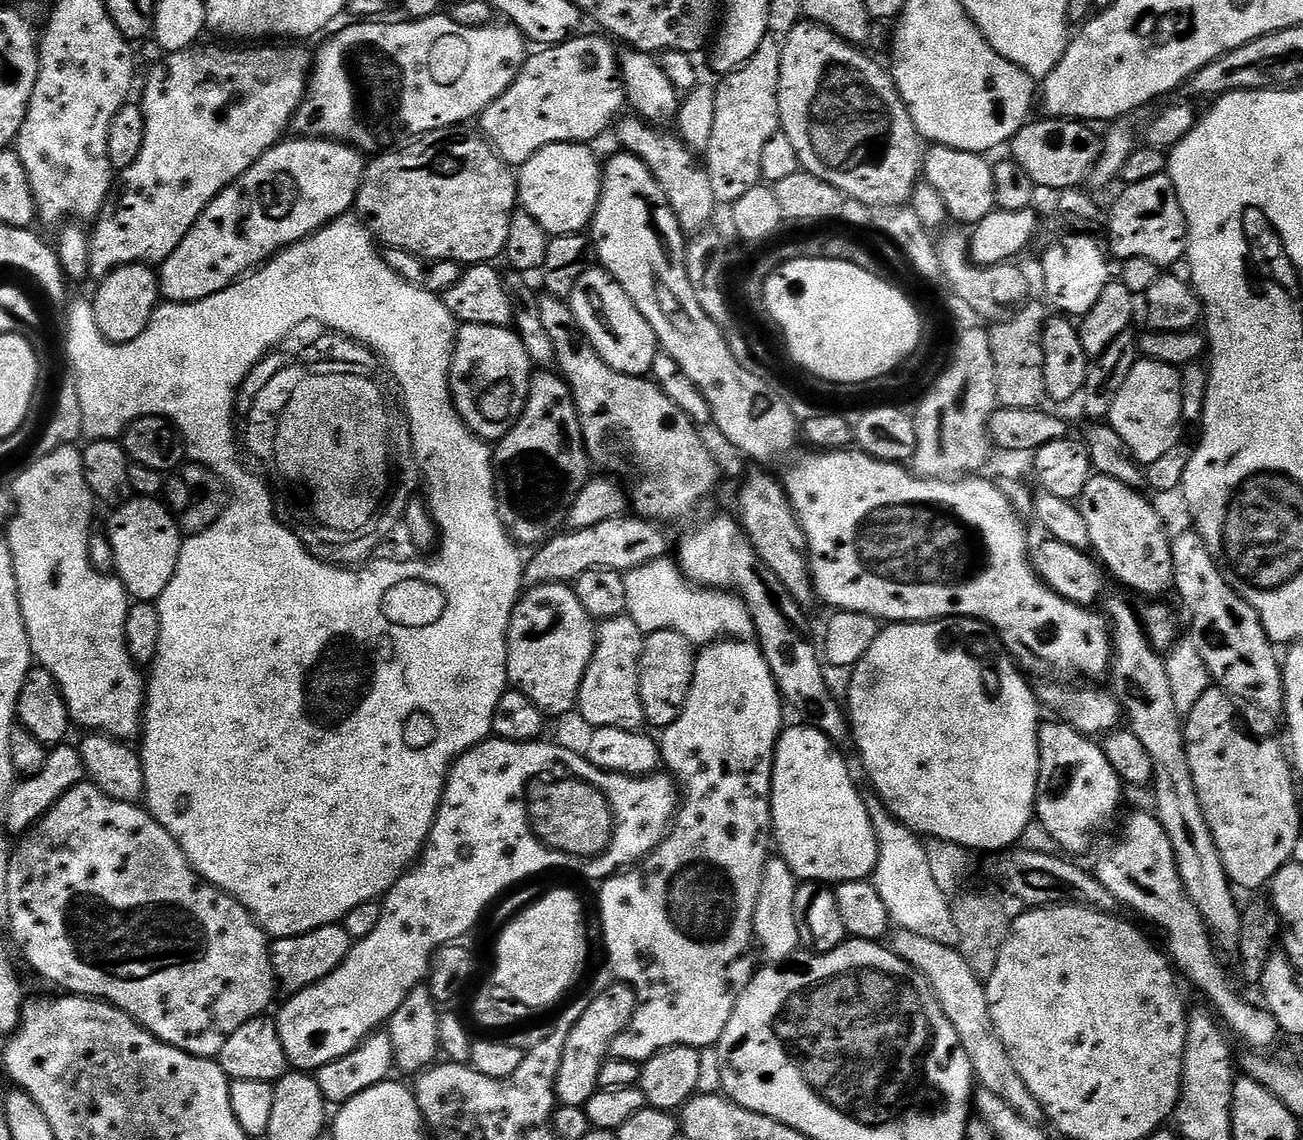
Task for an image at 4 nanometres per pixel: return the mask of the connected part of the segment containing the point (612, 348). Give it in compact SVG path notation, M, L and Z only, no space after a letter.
M599 266L588 268L572 288L570 307L577 328L592 343L606 366L627 376L644 378L651 373L658 351L654 330L650 322L642 318L638 306L630 302L630 294L622 290L622 286L611 274Z

